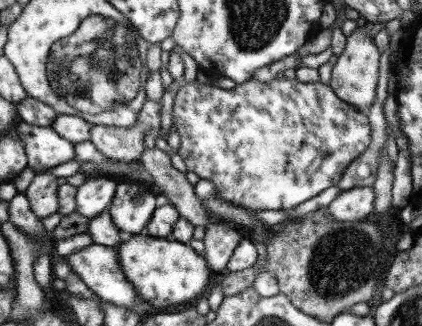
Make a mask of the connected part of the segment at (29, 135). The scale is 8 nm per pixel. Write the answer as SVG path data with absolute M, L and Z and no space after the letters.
M22 120L16 130L21 141L25 143L29 168L38 174L78 157L77 145L66 140L51 126L34 126Z

